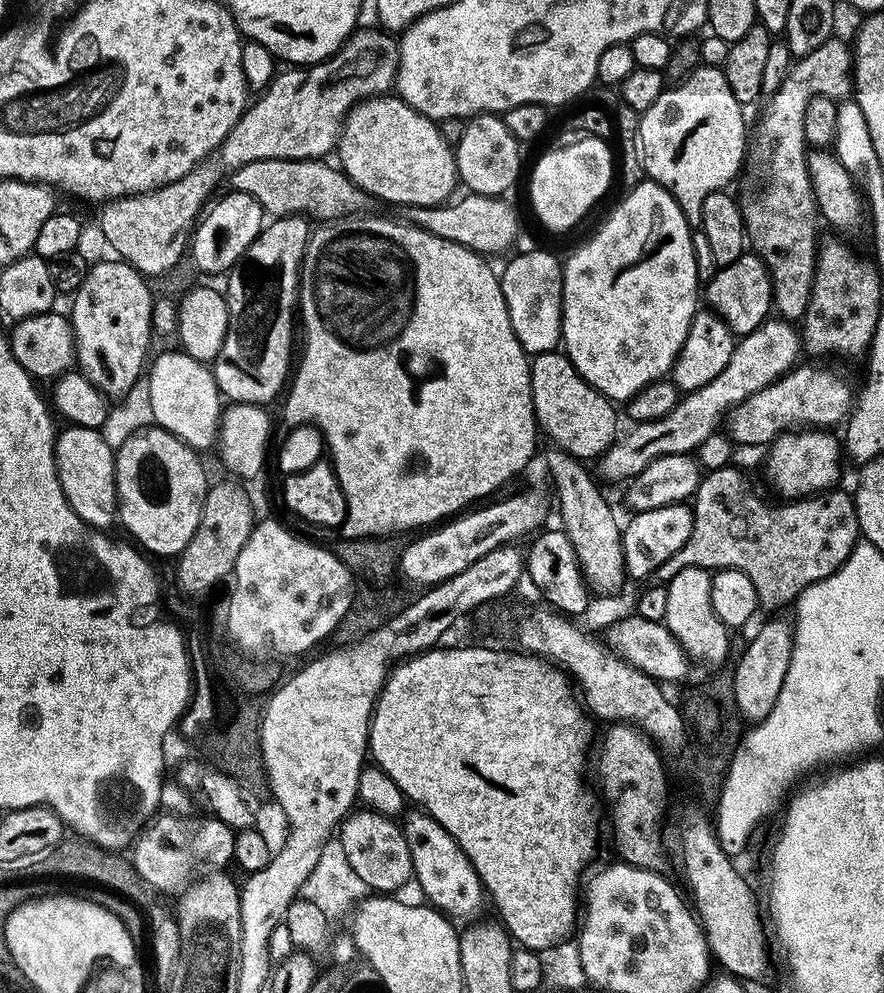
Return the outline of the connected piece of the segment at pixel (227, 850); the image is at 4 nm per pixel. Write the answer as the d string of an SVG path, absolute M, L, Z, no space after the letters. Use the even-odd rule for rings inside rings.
M159 813L136 837L136 843L132 847L130 860L135 870L146 880L152 884L157 893L174 894L174 896L183 895L191 884L199 877L198 871L213 871L214 863L222 866L226 863L230 864L234 858L234 846L236 845L235 829L229 827L228 824L222 823L221 820L215 818L186 818L184 816L176 816L174 814ZM164 842L172 844L170 850L166 850Z

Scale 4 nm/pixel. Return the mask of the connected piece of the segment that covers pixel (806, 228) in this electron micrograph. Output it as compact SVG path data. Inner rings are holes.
M831 38L803 57L789 71L788 77L780 83L779 88L767 97L768 105L760 116L760 125L756 128L756 156L764 167L760 184L756 184L745 196L739 197L740 208L744 212L744 229L748 232L751 251L766 266L772 279L772 303L775 311L783 319L796 322L803 317L808 308L812 293L812 280L816 277L816 258L818 239L816 240L816 220L818 209L816 196L812 192L812 179L808 173L808 154L806 147L803 118L806 115L808 100L814 94L833 98L848 98L854 92L854 56L842 41Z

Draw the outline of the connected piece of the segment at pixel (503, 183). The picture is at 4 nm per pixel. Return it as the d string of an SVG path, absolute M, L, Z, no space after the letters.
M481 114L465 123L459 140L454 144L456 174L469 193L503 197L516 184L520 176L521 141L516 139L509 121L500 114Z

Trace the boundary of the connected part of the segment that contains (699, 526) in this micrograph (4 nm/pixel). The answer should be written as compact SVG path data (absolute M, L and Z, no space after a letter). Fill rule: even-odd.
M725 466L722 468L711 469L701 479L696 493L690 500L692 509L692 529L690 530L690 538L686 538L686 542L682 546L682 550L677 550L675 554L670 554L670 558L666 558L666 562L662 562L662 566L658 566L654 576L657 581L667 582L674 578L674 574L678 574L678 570L683 568L707 568L722 569L733 568L734 570L742 570L742 574L746 574L746 578L750 578L750 582L754 582L754 594L756 595L756 603L761 609L764 608L770 612L768 614L776 614L779 608L784 608L796 597L803 594L809 586L814 582L818 582L822 578L826 578L830 574L834 574L846 562L846 558L854 550L856 544L861 543L862 537L860 534L860 523L858 522L858 514L856 513L856 501L851 495L848 496L844 492L836 492L837 490L825 490L815 493L811 496L802 496L799 498L789 499L787 502L776 502L780 504L767 504L764 500L759 500L756 497L756 492L752 489L752 484L747 480L745 473L735 466Z

